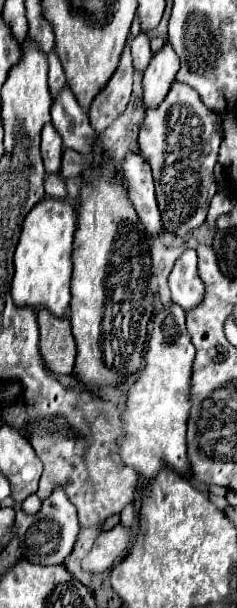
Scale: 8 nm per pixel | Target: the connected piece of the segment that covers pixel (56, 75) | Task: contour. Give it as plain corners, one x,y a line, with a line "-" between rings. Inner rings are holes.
55,50
49,54
49,90
53,96
59,94
59,88
63,88
65,84
65,74
63,74
63,68
61,68
61,62
55,54

